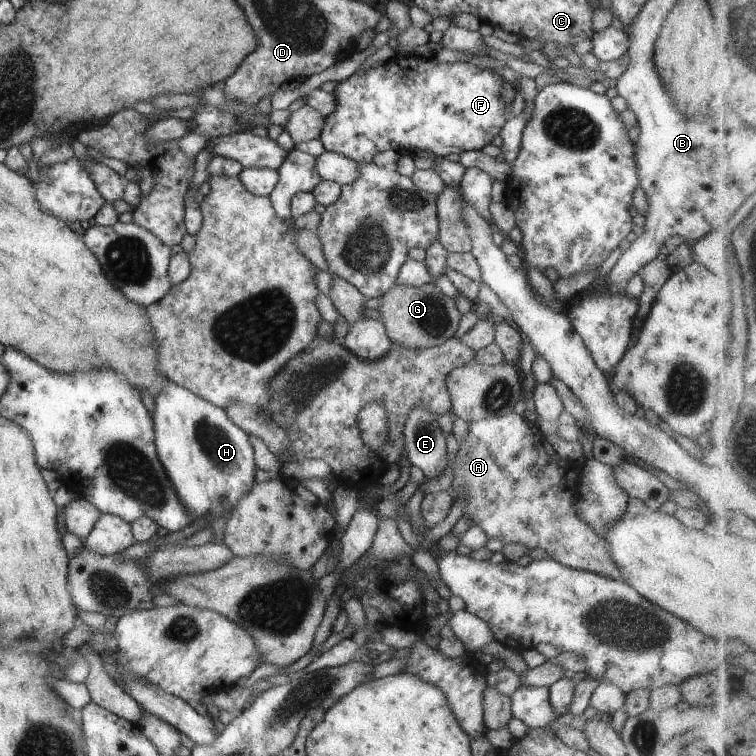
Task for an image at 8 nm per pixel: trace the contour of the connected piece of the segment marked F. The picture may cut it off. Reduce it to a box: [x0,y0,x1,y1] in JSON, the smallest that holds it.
[319,54,512,165]

